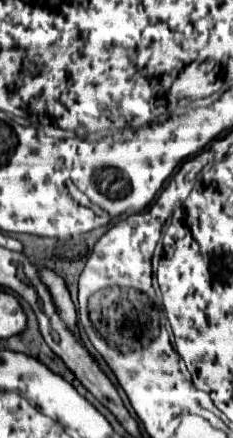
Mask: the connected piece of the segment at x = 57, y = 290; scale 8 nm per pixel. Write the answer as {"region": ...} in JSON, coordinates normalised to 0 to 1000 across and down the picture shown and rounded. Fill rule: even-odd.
{"region":[[[176,610],[167,628],[176,628],[185,646],[202,646],[202,655],[210,655],[219,674],[227,674],[227,683],[236,683],[236,696],[245,696],[270,733],[305,747],[313,760],[339,765],[330,737],[322,737],[322,733],[330,733],[330,728],[322,728],[322,701],[313,701],[313,687],[305,687],[305,678],[296,678],[296,664],[288,664],[279,642],[270,642],[253,628],[236,628],[227,619],[193,614],[193,610]]]}

